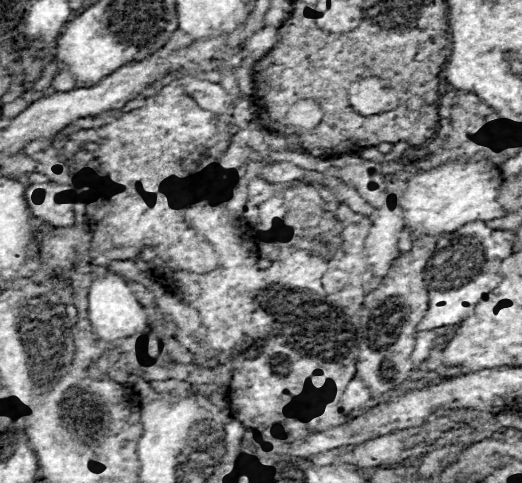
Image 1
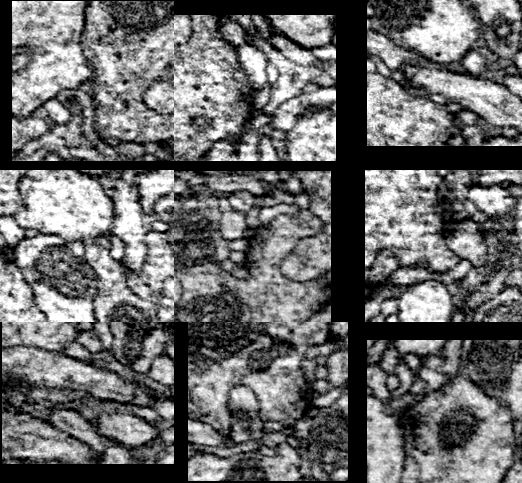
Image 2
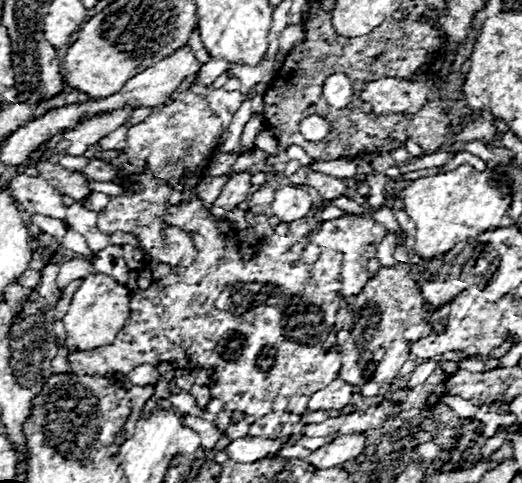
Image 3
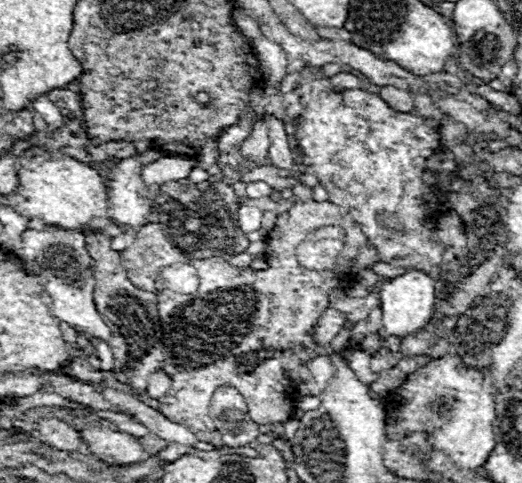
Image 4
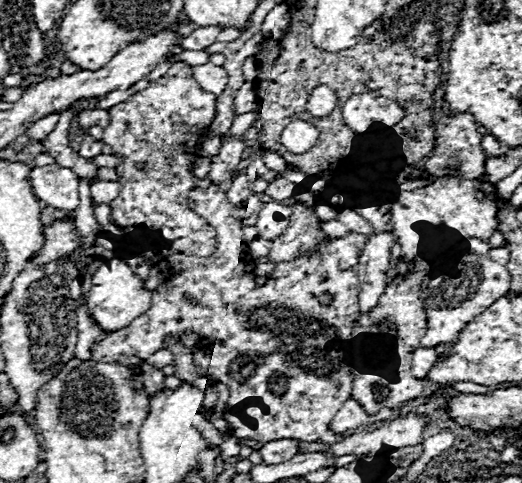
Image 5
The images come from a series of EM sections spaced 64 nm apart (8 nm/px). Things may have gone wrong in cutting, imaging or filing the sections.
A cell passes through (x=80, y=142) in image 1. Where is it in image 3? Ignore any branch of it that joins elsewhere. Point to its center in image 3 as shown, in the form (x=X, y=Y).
(x=115, y=141)

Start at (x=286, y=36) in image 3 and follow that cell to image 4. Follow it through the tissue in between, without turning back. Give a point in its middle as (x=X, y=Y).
(x=273, y=63)

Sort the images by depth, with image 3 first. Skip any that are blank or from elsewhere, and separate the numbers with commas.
3, 5, 1, 2, 4

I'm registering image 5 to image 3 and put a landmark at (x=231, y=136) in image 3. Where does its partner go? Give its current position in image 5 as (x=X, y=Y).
(x=221, y=111)

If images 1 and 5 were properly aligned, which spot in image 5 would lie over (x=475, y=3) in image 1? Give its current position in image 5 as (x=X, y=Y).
(x=471, y=21)

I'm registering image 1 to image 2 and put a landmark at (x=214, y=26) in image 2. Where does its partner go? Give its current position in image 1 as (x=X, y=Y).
(x=294, y=12)

